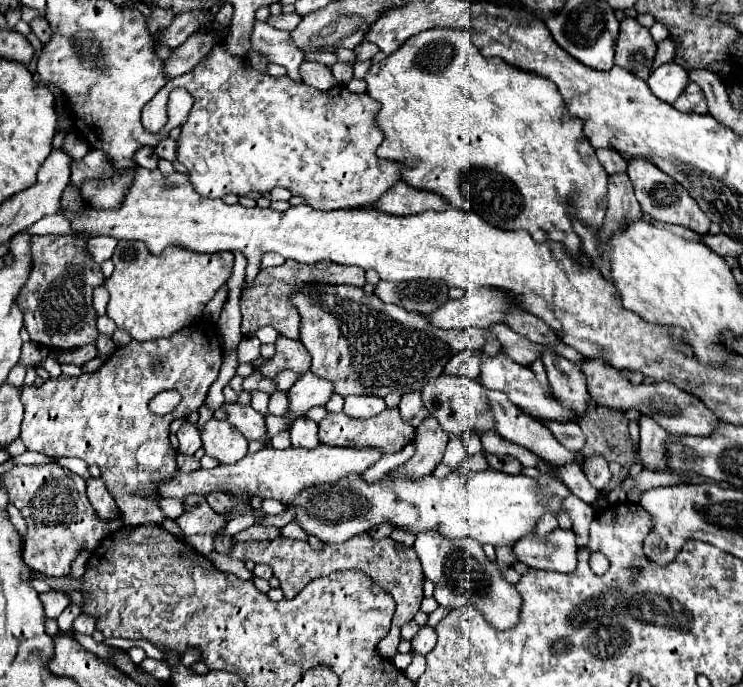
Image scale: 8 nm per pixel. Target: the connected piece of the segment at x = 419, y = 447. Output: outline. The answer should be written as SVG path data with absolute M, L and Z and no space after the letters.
M427 416L415 428L415 454L405 464L389 470L389 476L417 480L421 476L431 474L433 468L443 460L447 440L449 436L443 428L439 428L439 422L435 422L433 416Z

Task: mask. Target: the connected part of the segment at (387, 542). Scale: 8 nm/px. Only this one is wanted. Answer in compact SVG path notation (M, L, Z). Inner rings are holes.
M361 532L353 536L347 542L341 544L323 544L321 550L313 550L307 540L289 540L285 536L279 536L275 540L251 540L251 542L237 542L233 548L227 552L227 556L237 558L237 560L253 560L253 562L263 562L273 568L273 576L279 578L281 590L285 598L293 598L299 594L311 580L319 576L329 576L335 570L359 570L371 580L389 592L397 604L395 616L391 622L391 632L378 644L378 651L385 658L393 658L397 654L397 646L401 642L401 626L409 620L413 620L415 612L421 606L421 588L423 588L423 570L419 564L419 558L413 548L403 546L401 542L393 538L383 538L375 540L369 532Z

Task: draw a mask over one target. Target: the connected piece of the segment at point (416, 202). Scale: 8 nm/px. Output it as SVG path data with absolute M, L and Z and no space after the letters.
M397 182L391 190L385 192L385 196L373 208L379 208L381 212L391 212L395 216L407 216L427 210L443 212L449 208L449 204L443 196L435 192L417 190L405 182Z

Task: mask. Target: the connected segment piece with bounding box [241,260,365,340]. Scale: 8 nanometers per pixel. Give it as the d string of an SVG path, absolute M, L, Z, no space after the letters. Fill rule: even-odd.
M285 260L283 266L277 268L263 268L257 278L241 290L241 334L253 336L261 326L273 326L279 334L287 338L299 338L299 314L295 312L295 306L289 302L289 294L295 286L301 286L303 282L327 282L327 284L353 284L363 286L365 284L365 270L355 266L341 266L335 262L317 262L317 264L303 264L297 260Z

